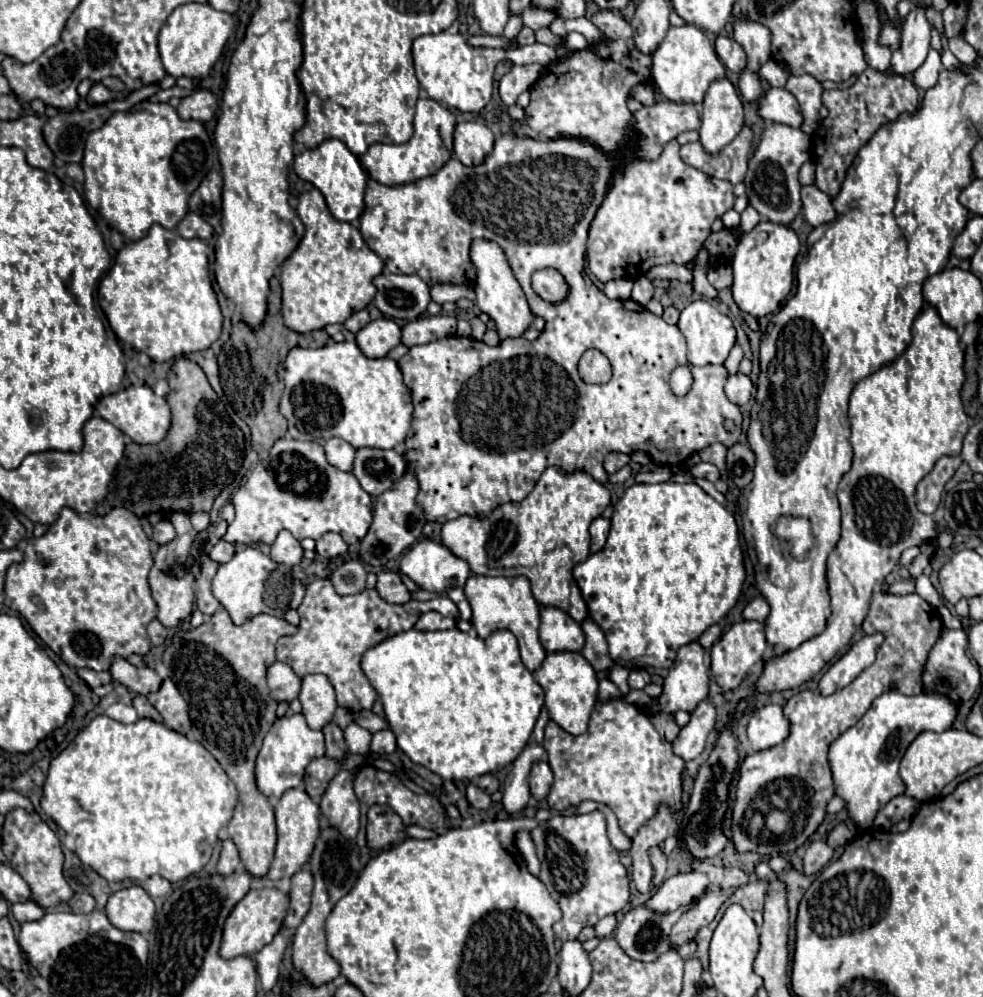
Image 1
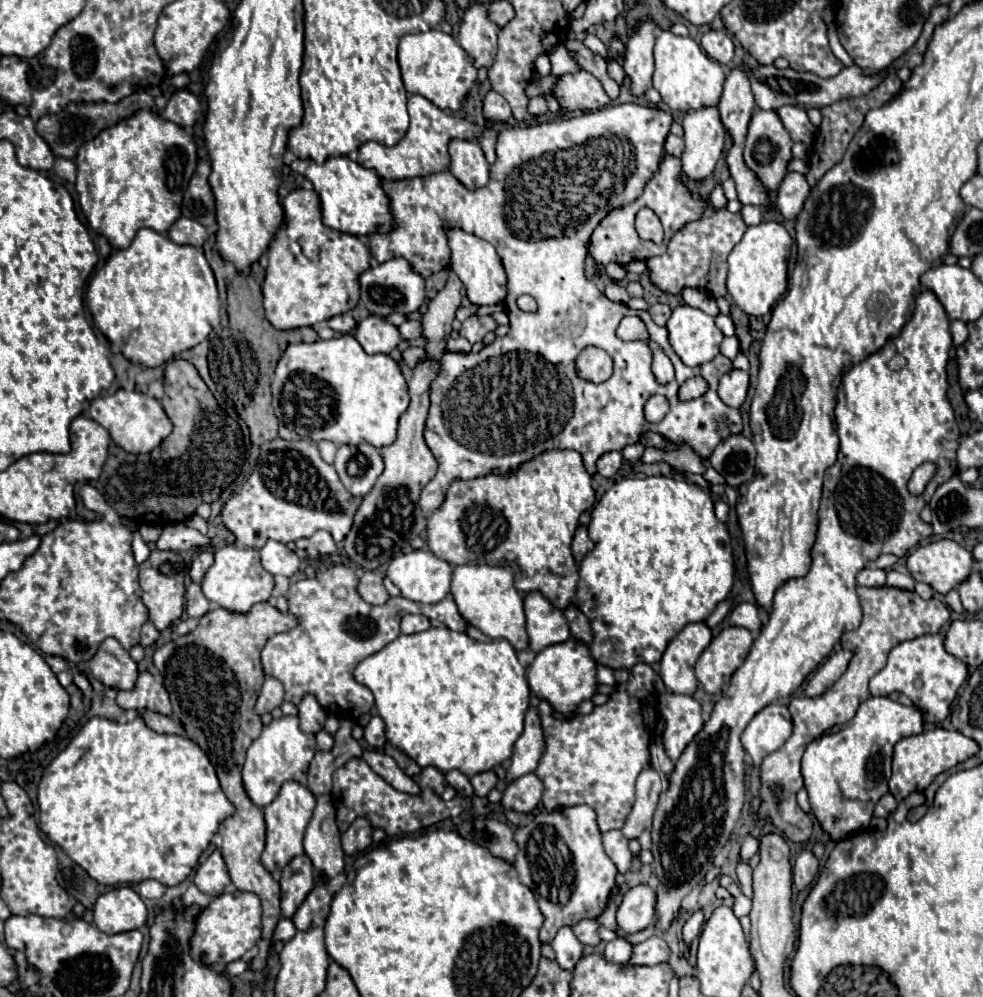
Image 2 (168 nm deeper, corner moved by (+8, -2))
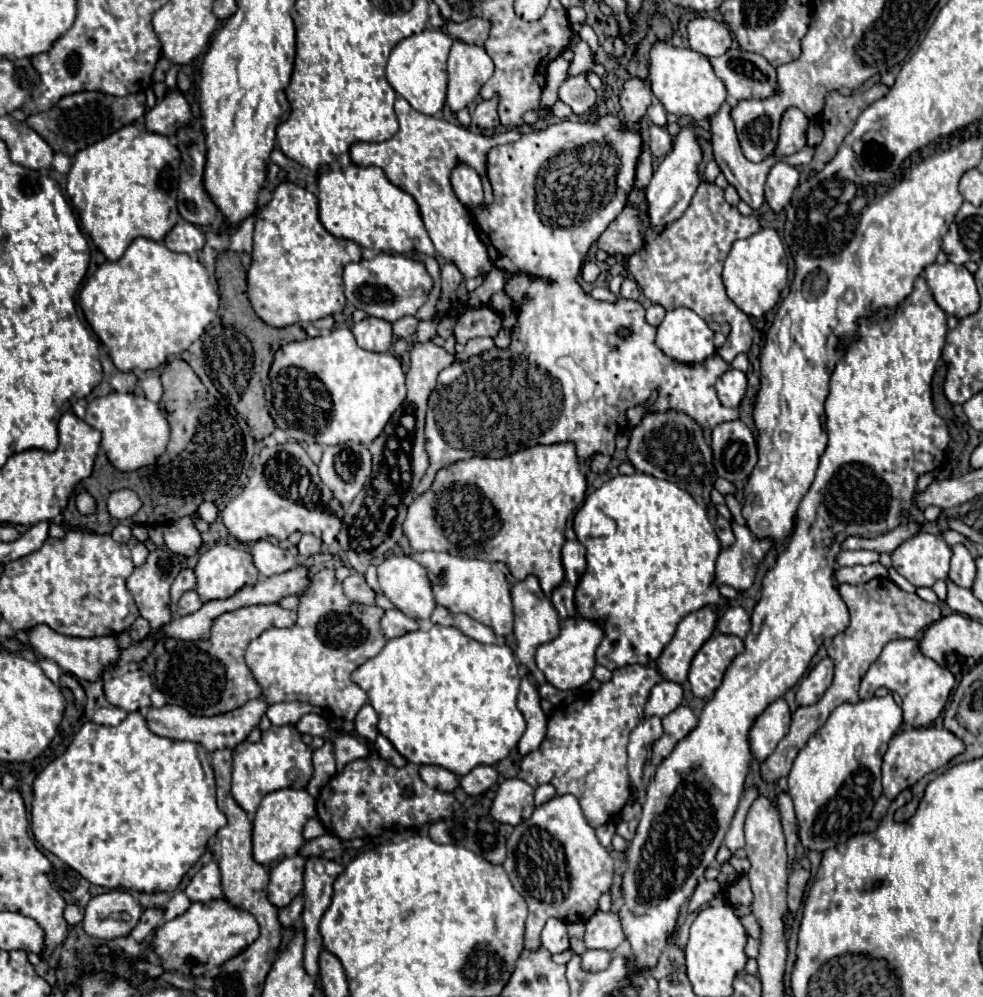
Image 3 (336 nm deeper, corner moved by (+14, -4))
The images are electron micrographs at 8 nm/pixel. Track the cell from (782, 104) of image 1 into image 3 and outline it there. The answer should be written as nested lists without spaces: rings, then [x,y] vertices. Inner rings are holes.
[[[788,108],[782,116],[780,138],[772,156],[784,158],[802,150],[806,146],[806,130],[808,130],[806,114],[800,112],[798,108]]]

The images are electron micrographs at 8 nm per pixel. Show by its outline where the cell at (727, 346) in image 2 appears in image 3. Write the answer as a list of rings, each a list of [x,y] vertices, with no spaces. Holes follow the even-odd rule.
[[[700,176],[698,190],[682,218],[634,252],[634,256],[628,260],[628,272],[642,288],[644,296],[654,304],[660,304],[666,310],[686,306],[707,323],[730,324],[732,330],[728,342],[718,350],[718,354],[722,360],[732,362],[736,354],[750,350],[754,328],[750,318],[726,296],[726,288],[722,284],[722,264],[734,240],[748,238],[760,230],[760,222],[754,214],[742,216],[736,206],[730,206],[724,200],[722,188],[718,188],[714,182],[706,182]]]

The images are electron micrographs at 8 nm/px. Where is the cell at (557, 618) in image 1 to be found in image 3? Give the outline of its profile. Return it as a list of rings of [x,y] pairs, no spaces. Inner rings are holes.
[[[528,576],[520,582],[514,582],[510,596],[512,596],[512,606],[514,606],[514,638],[518,644],[516,656],[522,662],[522,666],[526,666],[532,672],[534,678],[546,679],[535,664],[534,654],[540,644],[546,644],[558,636],[558,632],[560,632],[558,612],[554,612],[554,606],[550,604],[550,596],[542,592],[536,576]]]

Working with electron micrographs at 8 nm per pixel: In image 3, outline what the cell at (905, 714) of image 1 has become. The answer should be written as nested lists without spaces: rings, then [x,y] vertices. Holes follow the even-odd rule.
[[[890,694],[884,698],[860,700],[858,704],[840,704],[830,714],[826,724],[798,752],[794,766],[788,774],[788,792],[796,808],[800,844],[806,850],[824,852],[832,846],[844,844],[850,836],[854,836],[860,830],[860,822],[870,816],[874,802],[882,794],[882,784],[880,784],[882,754],[886,750],[888,740],[894,736],[900,724],[902,724],[902,708],[892,700]]]

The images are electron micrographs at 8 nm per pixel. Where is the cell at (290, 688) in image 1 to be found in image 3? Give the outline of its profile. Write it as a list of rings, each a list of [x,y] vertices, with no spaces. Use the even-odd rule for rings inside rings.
[[[256,698],[256,700],[248,700],[242,708],[236,708],[234,712],[226,712],[222,716],[190,716],[190,712],[186,708],[178,708],[178,706],[162,706],[162,708],[152,708],[146,712],[146,722],[148,728],[164,738],[172,738],[172,740],[190,740],[190,742],[198,742],[202,744],[208,752],[214,750],[222,750],[222,748],[234,748],[240,742],[246,740],[246,736],[252,732],[252,728],[258,726],[260,718],[266,712],[266,702]]]

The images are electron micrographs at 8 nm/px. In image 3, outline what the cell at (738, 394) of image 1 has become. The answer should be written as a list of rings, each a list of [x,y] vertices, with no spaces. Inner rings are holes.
[[[730,368],[728,372],[724,372],[718,382],[716,382],[716,392],[718,398],[724,406],[736,408],[740,404],[740,400],[746,394],[746,374],[740,370]]]

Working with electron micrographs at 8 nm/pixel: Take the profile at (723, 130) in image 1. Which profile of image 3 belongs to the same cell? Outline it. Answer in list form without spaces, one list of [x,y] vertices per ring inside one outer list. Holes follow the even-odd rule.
[[[684,126],[682,132],[676,136],[676,144],[674,144],[672,152],[662,160],[662,164],[654,172],[654,178],[646,186],[648,222],[650,222],[652,230],[662,232],[664,228],[668,228],[674,220],[678,220],[684,214],[684,210],[688,208],[688,204],[700,184],[700,172],[698,172],[700,162],[702,162],[702,150],[698,146],[698,138],[690,130],[690,126]]]

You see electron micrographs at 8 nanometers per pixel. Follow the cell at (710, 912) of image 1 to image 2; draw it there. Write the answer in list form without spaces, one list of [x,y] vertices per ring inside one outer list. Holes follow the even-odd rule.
[[[654,934],[654,936],[650,936],[648,940],[644,940],[642,944],[638,944],[634,948],[634,954],[632,954],[632,958],[628,962],[630,964],[652,966],[652,964],[668,962],[668,958],[670,958],[670,946],[668,946],[668,942],[660,934]]]

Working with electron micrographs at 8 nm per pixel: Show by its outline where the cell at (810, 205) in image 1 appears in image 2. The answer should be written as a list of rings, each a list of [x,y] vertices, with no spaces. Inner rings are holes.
[[[790,172],[790,174],[786,174],[786,178],[778,190],[776,206],[786,220],[796,220],[800,210],[804,208],[804,202],[808,200],[808,194],[810,194],[810,186],[808,186],[806,178],[798,172]]]

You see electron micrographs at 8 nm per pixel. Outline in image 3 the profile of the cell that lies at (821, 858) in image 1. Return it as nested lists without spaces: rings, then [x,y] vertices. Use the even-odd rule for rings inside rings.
[[[800,866],[788,878],[788,912],[790,914],[796,914],[796,910],[800,908],[802,898],[804,898],[804,890],[806,890],[806,884],[808,884],[808,878],[810,878],[810,872],[806,872]]]

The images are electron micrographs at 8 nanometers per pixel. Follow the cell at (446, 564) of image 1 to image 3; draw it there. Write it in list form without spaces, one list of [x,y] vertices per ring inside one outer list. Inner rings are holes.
[[[390,556],[378,566],[378,584],[384,596],[406,616],[430,620],[436,608],[426,570],[410,556]]]

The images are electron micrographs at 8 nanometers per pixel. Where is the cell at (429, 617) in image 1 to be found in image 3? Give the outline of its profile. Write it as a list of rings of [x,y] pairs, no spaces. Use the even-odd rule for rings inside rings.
[[[386,610],[380,620],[380,628],[382,628],[382,634],[386,636],[386,640],[390,640],[390,638],[398,638],[406,632],[418,630],[418,622],[408,618],[400,610]]]

